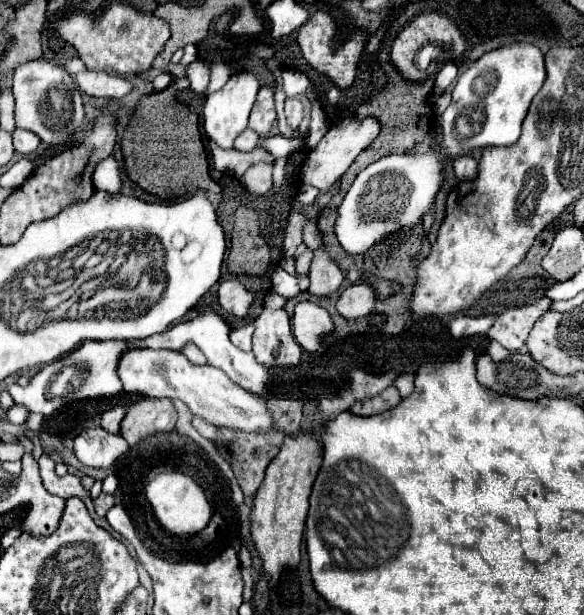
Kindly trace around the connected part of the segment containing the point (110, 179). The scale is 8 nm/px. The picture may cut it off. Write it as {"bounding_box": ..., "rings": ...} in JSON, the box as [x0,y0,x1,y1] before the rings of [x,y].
{"bounding_box":[94,159,122,195],"rings":[[[106,159],[96,167],[94,185],[96,185],[96,189],[102,189],[106,193],[114,193],[114,195],[120,193],[122,177],[120,177],[118,163],[114,163],[114,159]]]}

